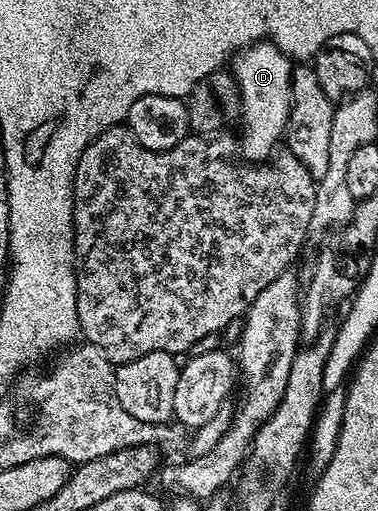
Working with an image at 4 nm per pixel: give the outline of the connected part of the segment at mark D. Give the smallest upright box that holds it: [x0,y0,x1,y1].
[232,39,291,162]

